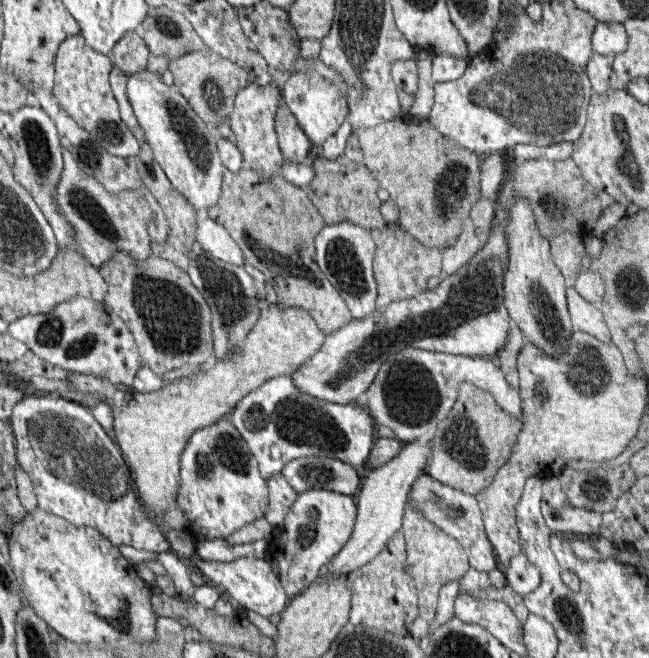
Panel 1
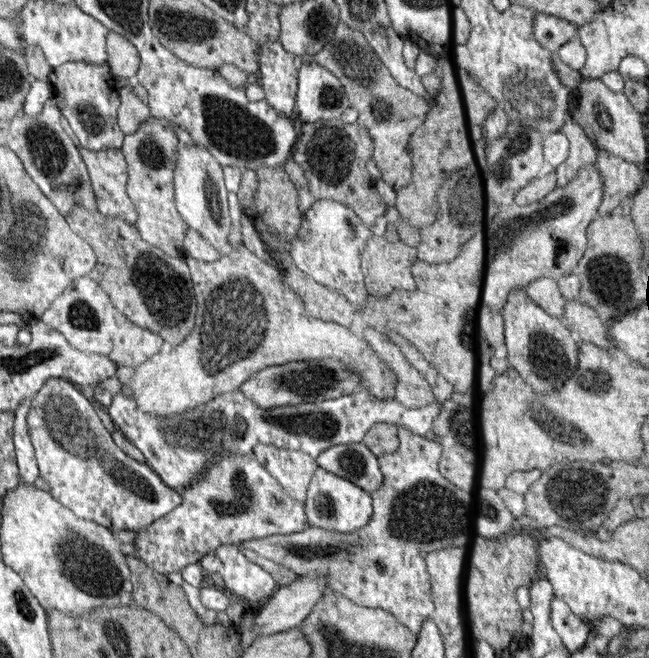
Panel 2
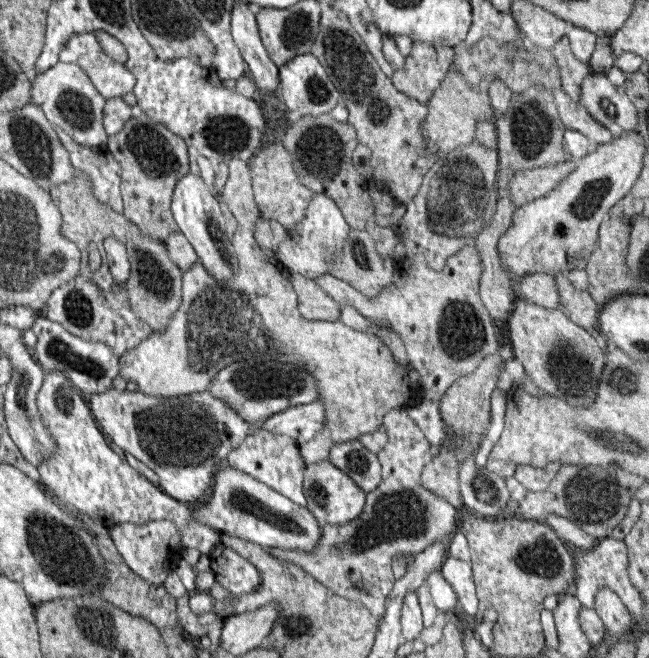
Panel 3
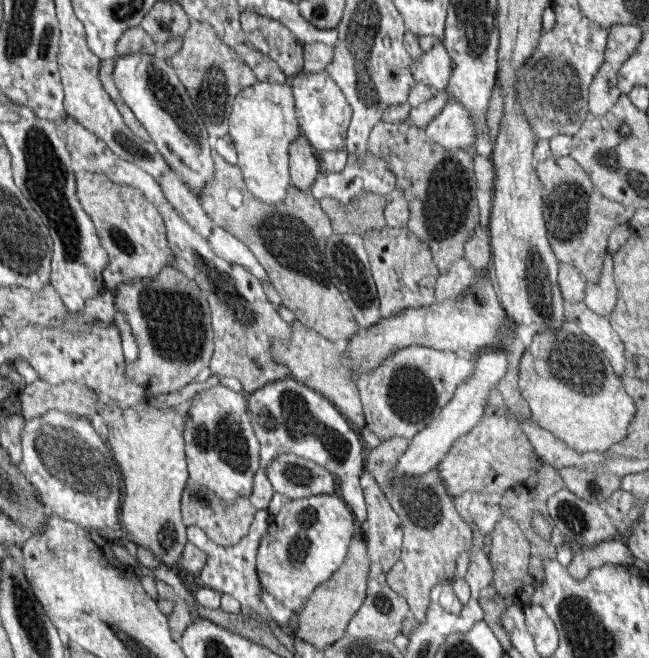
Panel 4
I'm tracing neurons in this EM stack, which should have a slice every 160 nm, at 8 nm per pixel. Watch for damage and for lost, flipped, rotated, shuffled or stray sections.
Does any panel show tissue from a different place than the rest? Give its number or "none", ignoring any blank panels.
none

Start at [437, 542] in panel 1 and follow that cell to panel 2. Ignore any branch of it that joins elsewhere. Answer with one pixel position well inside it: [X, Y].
[450, 568]

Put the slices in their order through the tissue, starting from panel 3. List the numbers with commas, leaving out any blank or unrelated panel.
3, 2, 1, 4

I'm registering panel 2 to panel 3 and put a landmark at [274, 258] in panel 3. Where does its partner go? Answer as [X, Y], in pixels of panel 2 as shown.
[280, 258]

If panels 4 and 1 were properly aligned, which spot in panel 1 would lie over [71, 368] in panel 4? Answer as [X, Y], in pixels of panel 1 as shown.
[71, 368]

